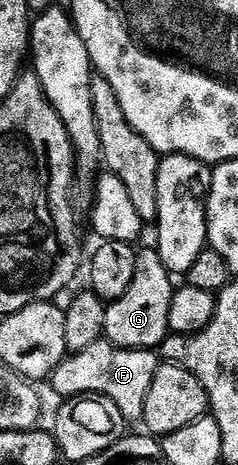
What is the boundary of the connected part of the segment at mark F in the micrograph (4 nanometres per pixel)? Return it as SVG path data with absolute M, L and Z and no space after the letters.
M100 339L79 353L64 357L61 364L52 371L49 385L52 385L63 399L84 395L106 397L119 408L124 422L138 422L142 418L146 396L149 395L150 384L153 383L160 364L161 357L158 352L150 349L121 349L106 339Z

